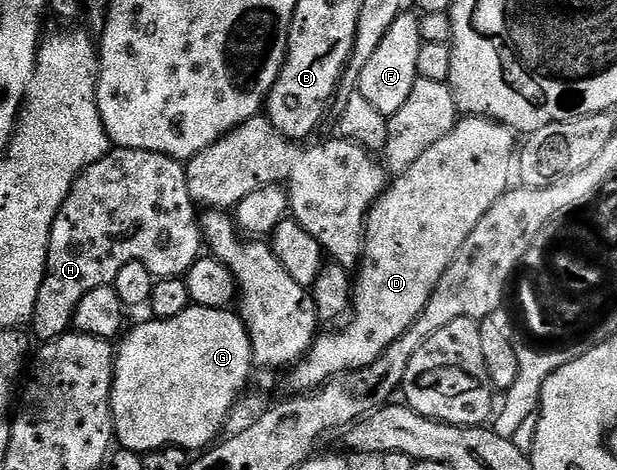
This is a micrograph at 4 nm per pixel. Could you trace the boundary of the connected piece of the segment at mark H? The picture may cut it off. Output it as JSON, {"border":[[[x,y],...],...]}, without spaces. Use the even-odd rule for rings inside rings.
{"border":[[[113,148],[103,160],[91,164],[74,180],[67,200],[63,200],[53,221],[45,279],[39,288],[39,296],[35,296],[31,329],[32,337],[37,337],[38,343],[44,344],[70,333],[79,300],[83,300],[87,292],[95,292],[95,288],[111,286],[115,276],[119,276],[119,271],[127,268],[127,264],[141,262],[153,273],[154,279],[184,278],[191,264],[202,257],[199,207],[191,200],[185,167],[186,163],[159,152]]]}

